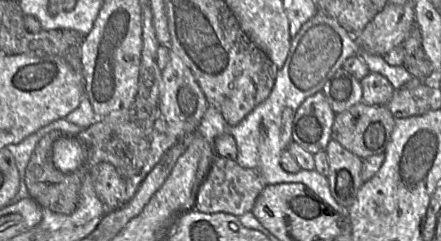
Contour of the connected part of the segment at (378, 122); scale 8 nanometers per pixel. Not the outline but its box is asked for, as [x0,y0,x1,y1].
[331,101,395,159]

